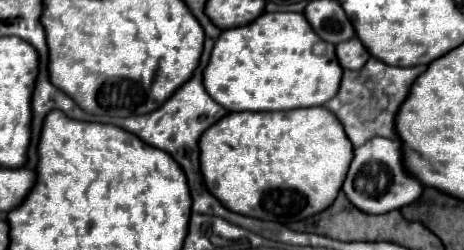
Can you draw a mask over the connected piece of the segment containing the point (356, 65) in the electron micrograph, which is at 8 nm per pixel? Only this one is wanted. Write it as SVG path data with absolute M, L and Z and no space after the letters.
M352 37L350 41L342 41L336 45L336 57L342 69L362 69L362 65L370 59L368 51L360 43L358 37Z

